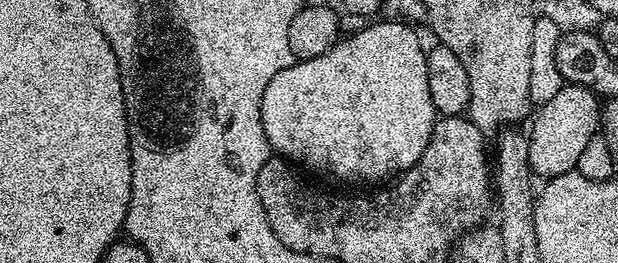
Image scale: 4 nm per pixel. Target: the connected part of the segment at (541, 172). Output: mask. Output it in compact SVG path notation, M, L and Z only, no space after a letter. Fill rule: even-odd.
M565 83L554 98L539 105L531 117L532 129L527 129L528 167L537 177L551 178L575 169L578 158L600 130L601 97L591 88ZM536 116L536 117L535 117Z

